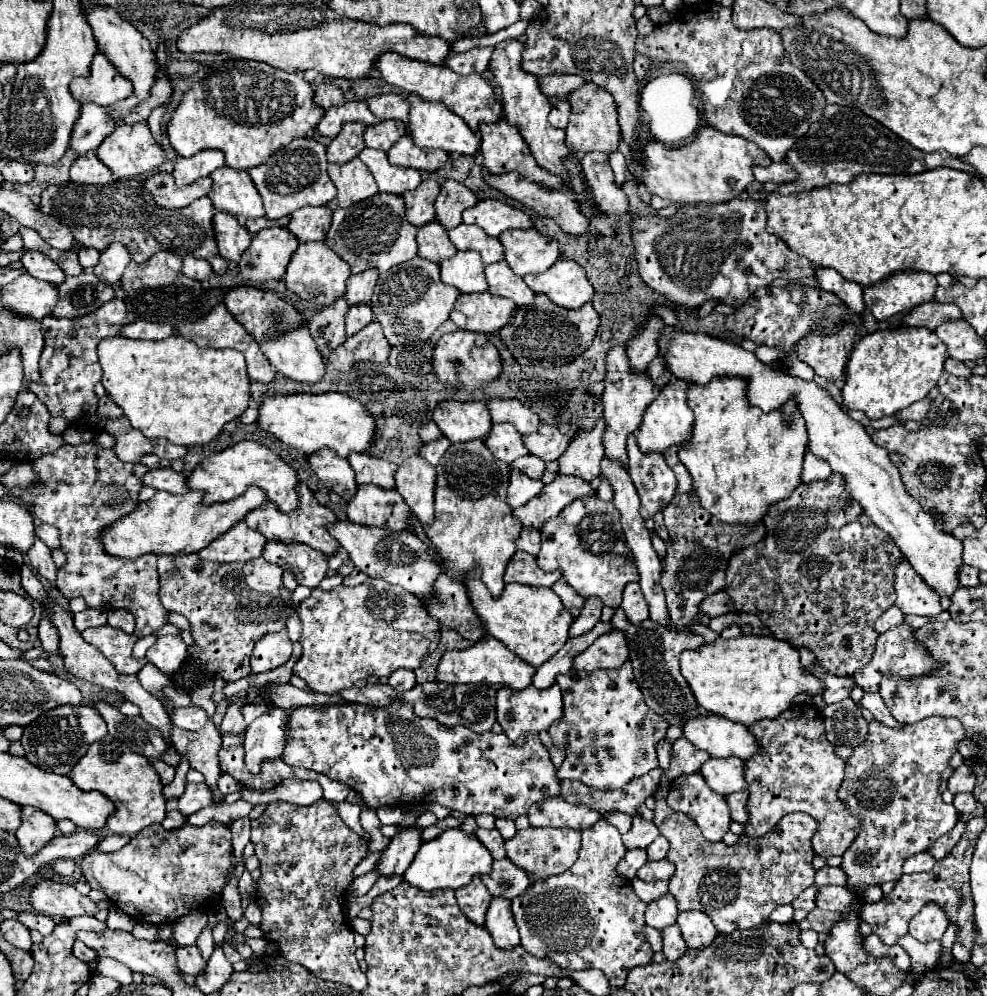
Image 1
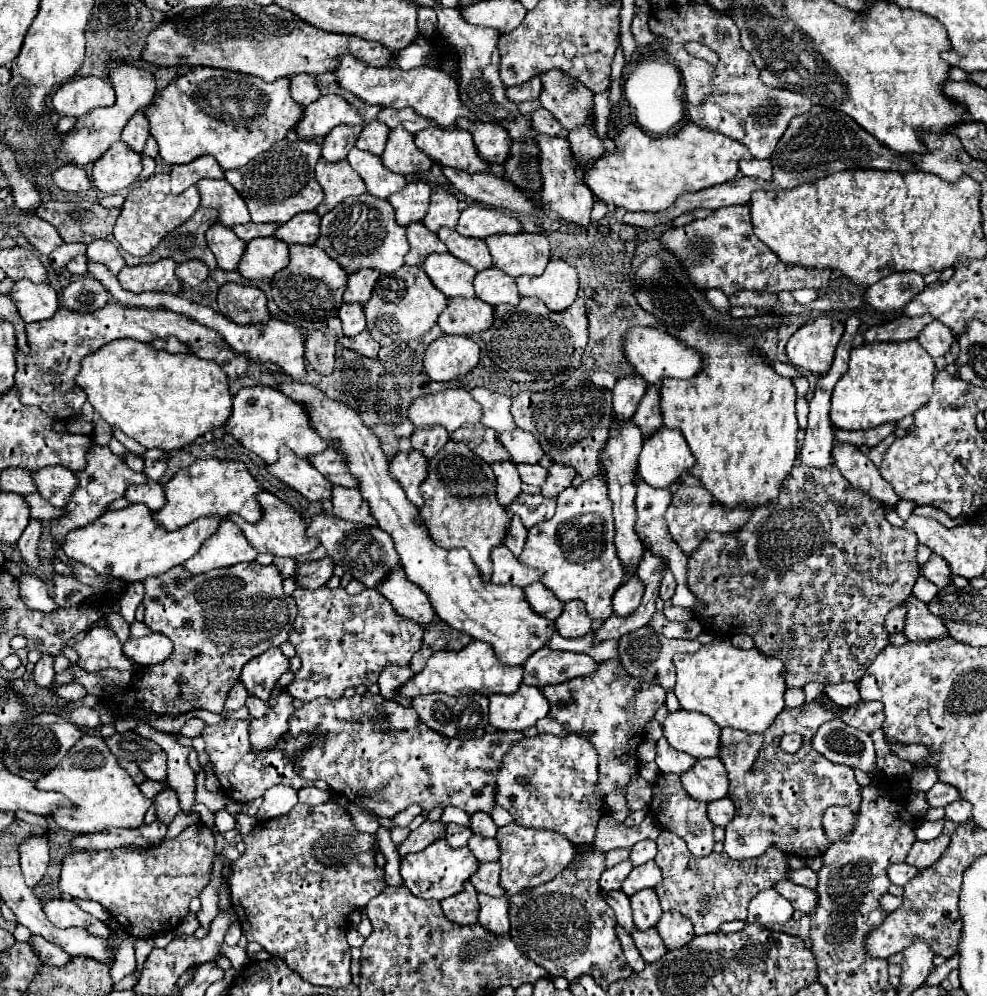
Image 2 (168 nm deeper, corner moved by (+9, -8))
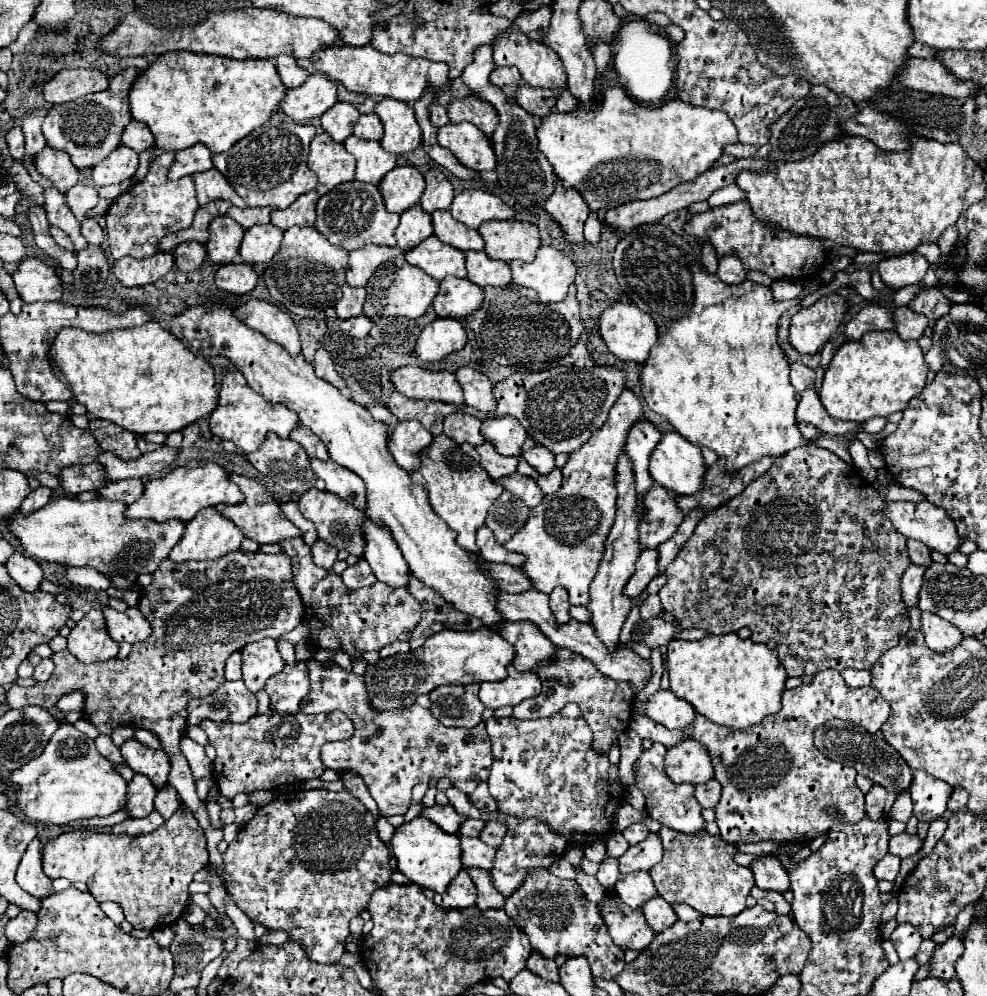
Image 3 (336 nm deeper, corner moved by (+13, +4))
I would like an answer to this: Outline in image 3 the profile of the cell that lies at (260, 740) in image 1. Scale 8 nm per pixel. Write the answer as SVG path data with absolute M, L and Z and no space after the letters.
M306 663L286 665L278 675L266 681L264 691L270 695L270 709L278 713L296 713L302 697L310 687Z

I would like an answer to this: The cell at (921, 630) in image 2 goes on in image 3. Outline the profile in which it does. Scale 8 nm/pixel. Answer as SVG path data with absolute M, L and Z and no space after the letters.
M922 611L920 613L920 631L924 633L924 639L926 639L926 645L930 649L940 649L940 651L946 651L946 649L952 649L954 645L958 645L958 641L962 641L962 633L958 633L958 629L954 629L954 625L950 625L948 621L940 619L938 615L934 613L926 613Z

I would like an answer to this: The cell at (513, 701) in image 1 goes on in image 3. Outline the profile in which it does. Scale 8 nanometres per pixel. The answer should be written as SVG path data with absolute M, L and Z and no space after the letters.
M512 665L508 667L508 677L498 683L482 683L480 685L480 701L488 709L498 709L498 707L514 707L522 703L524 699L536 697L542 689L542 681L534 671L530 673L520 673Z

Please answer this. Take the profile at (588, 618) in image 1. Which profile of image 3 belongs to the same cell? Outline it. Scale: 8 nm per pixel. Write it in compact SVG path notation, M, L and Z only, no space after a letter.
M556 587L556 589L550 593L550 609L554 611L556 621L558 621L560 625L564 625L564 623L570 621L570 603L568 603L568 591L566 591L566 589Z

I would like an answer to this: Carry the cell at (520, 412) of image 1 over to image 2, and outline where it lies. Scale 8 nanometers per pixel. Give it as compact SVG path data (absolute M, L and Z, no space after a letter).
M476 387L470 391L474 401L482 405L482 425L494 429L496 433L516 429L510 413L510 397L490 391L486 387Z

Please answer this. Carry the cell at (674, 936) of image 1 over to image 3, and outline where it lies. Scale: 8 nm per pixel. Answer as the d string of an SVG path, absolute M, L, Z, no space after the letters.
M610 895L598 907L608 925L608 933L618 947L642 951L654 939L656 933L650 929L640 909L626 909L622 899Z

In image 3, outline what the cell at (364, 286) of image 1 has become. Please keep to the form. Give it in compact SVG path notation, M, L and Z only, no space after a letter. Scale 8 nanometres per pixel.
M366 245L350 253L348 271L346 271L346 283L350 287L364 287L378 265L384 261L400 255L402 251L398 247L380 247L380 245Z

